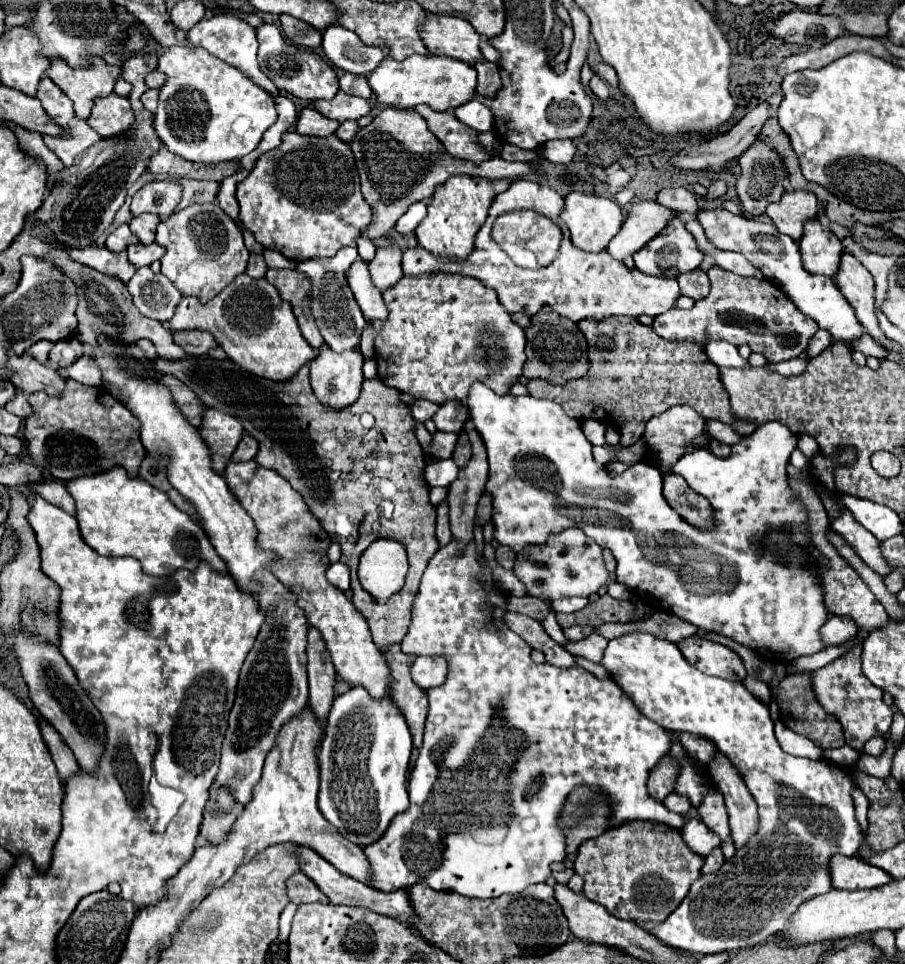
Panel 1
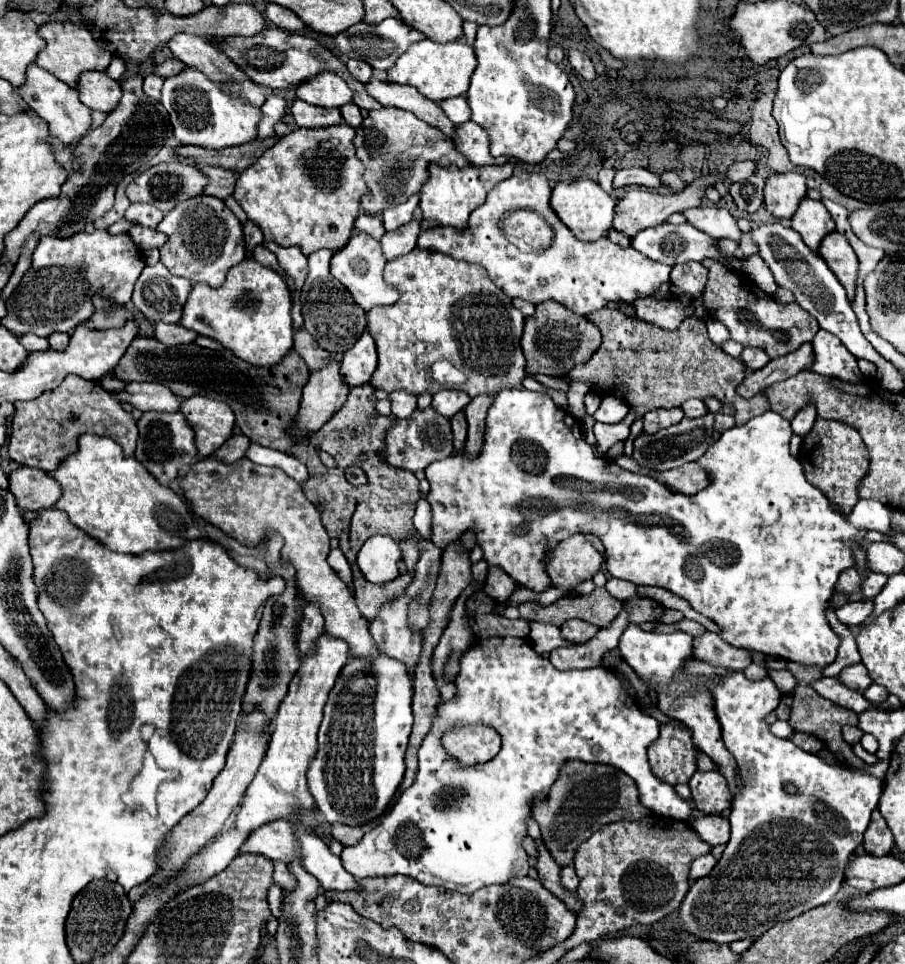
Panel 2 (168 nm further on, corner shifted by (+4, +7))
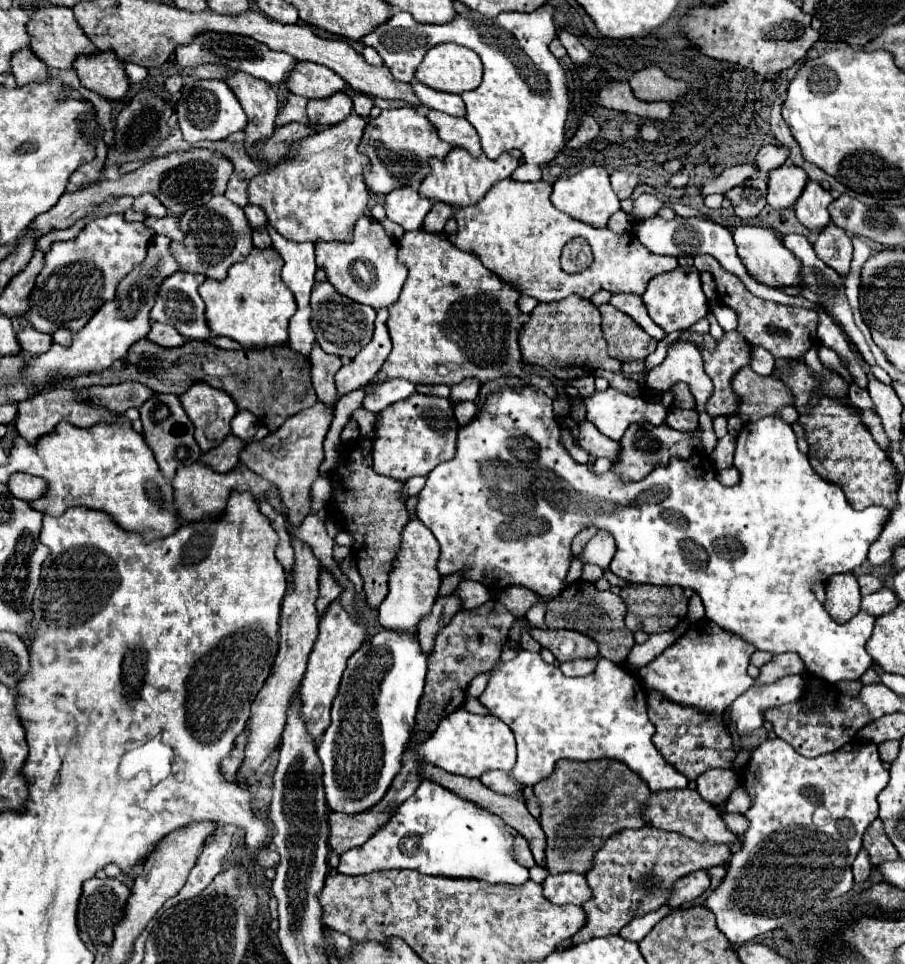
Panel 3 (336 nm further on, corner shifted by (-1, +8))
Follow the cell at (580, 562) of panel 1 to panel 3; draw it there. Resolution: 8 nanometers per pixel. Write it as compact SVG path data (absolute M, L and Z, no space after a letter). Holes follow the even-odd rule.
M599 530L583 548L583 552L579 552L575 558L581 560L583 564L595 564L603 570L609 568L609 562L613 560L615 554L615 540L609 532Z

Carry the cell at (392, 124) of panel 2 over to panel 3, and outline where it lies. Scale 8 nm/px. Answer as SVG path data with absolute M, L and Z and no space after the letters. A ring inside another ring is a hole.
M403 106L395 110L381 110L377 118L367 122L359 144L359 152L367 154L371 162L371 172L365 172L365 184L377 196L385 196L403 186L417 190L431 170L427 158L443 160L451 148L451 144L439 138L437 128L429 122L429 118L419 114L415 108Z

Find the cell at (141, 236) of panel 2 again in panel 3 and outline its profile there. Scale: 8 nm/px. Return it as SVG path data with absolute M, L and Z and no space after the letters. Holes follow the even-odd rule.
M149 216L145 220L145 226L151 228L151 230L155 230L155 234L167 236L171 240L183 240L183 232L179 230L175 216L165 216L165 218L153 218L153 216Z

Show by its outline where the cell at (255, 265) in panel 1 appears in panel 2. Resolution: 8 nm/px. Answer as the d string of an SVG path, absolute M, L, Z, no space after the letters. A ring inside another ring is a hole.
M246 221L244 223L244 239L246 239L248 251L252 251L256 245L262 243L262 239L264 239L262 231L260 231L260 227L254 221Z

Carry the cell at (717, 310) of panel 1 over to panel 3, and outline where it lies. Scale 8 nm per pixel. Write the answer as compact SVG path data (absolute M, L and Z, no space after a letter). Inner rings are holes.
M695 256L695 268L711 272L715 276L717 286L725 286L725 292L721 294L721 302L725 306L729 306L731 310L735 310L737 320L739 320L737 332L749 344L763 346L775 358L785 358L785 360L803 358L805 352L817 344L819 314L815 310L811 310L811 308L799 308L799 306L783 306L783 304L775 304L775 302L767 302L767 300L757 298L755 294L751 294L743 286L743 282L737 276L729 274L727 270L723 270L719 266L719 262L715 258L711 258L711 256Z

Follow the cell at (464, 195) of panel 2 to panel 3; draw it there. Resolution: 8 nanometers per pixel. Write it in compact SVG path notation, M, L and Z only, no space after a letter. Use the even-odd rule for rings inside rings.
M453 148L443 160L431 158L431 174L421 182L419 194L433 202L443 202L451 206L461 206L461 208L473 206L485 198L485 194L491 190L495 182L511 178L511 172L517 166L519 166L519 160L507 152L501 154L497 160L487 160L487 156L475 158L463 148Z

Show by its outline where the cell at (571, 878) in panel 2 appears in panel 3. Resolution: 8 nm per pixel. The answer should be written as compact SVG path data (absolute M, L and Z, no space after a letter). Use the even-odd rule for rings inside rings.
M563 872L563 874L547 876L547 880L543 882L543 894L553 904L577 904L577 906L581 906L583 902L589 900L591 890L589 890L583 874Z

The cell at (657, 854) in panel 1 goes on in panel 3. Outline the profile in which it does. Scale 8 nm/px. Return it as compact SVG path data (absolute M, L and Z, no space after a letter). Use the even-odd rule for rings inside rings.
M643 826L639 830L621 830L607 838L607 844L595 854L591 870L585 874L591 898L583 904L587 914L585 926L569 938L571 946L589 942L597 936L619 934L619 930L633 918L645 916L659 910L671 898L673 884L695 872L707 870L717 864L727 864L731 850L727 844L699 844L687 836L659 830L653 826Z

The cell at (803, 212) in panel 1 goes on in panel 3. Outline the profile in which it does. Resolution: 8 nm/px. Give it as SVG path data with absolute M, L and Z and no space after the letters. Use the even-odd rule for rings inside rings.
M783 164L769 172L769 192L767 192L767 204L775 210L793 208L799 200L805 184L807 184L807 172L799 166Z

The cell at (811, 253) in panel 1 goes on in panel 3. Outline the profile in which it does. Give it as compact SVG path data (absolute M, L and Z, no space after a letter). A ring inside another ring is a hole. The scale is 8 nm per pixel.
M807 182L801 198L795 202L797 220L811 232L821 232L829 222L829 206L833 198L827 190L823 190L817 182Z

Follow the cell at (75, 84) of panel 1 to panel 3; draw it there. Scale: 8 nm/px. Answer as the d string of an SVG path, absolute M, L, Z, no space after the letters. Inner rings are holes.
M47 6L47 8L41 8L41 10L33 12L33 16L31 16L29 24L27 24L27 32L33 36L33 38L31 38L31 50L33 50L49 68L71 70L77 56L101 52L101 50L87 38L87 34L83 34L81 26L77 24L77 20L75 20L75 16L73 16L73 10L71 10L71 8L65 8L65 6Z

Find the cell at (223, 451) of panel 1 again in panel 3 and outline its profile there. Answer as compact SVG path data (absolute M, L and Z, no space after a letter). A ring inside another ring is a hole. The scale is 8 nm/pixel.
M199 382L179 398L195 426L195 440L201 452L219 446L231 434L231 420L237 408L229 394Z

